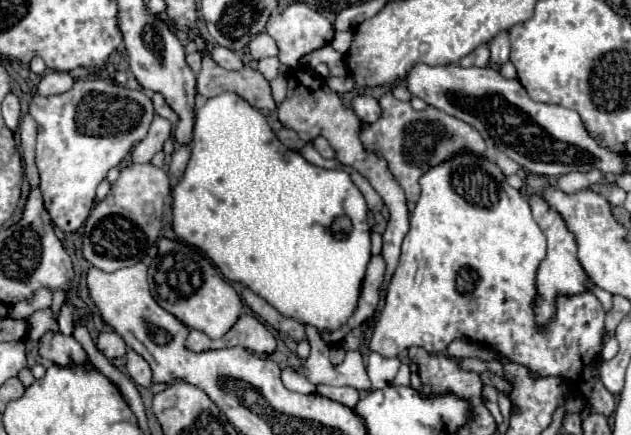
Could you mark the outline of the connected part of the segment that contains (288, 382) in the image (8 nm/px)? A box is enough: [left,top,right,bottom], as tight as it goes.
[281,368,315,394]

